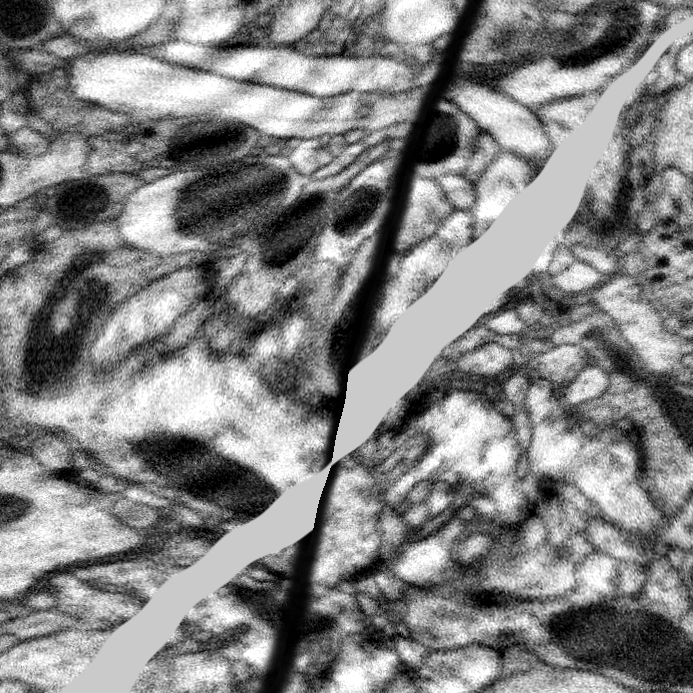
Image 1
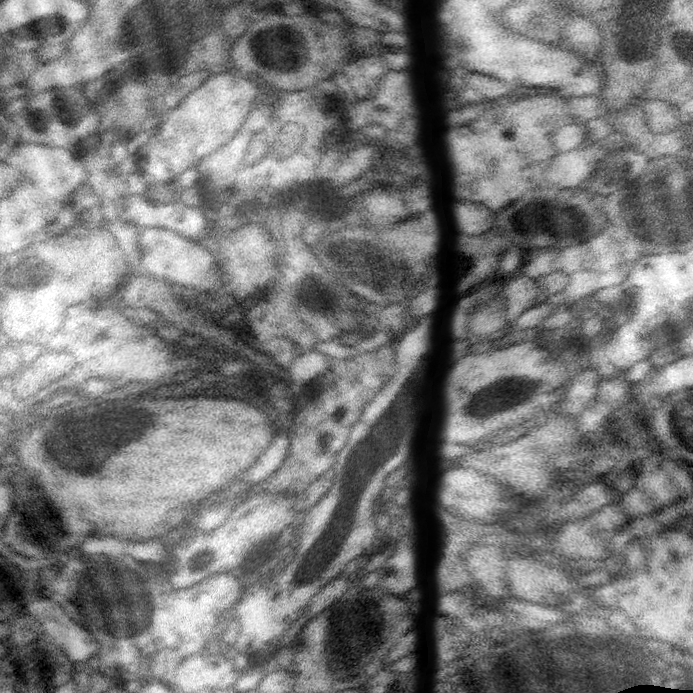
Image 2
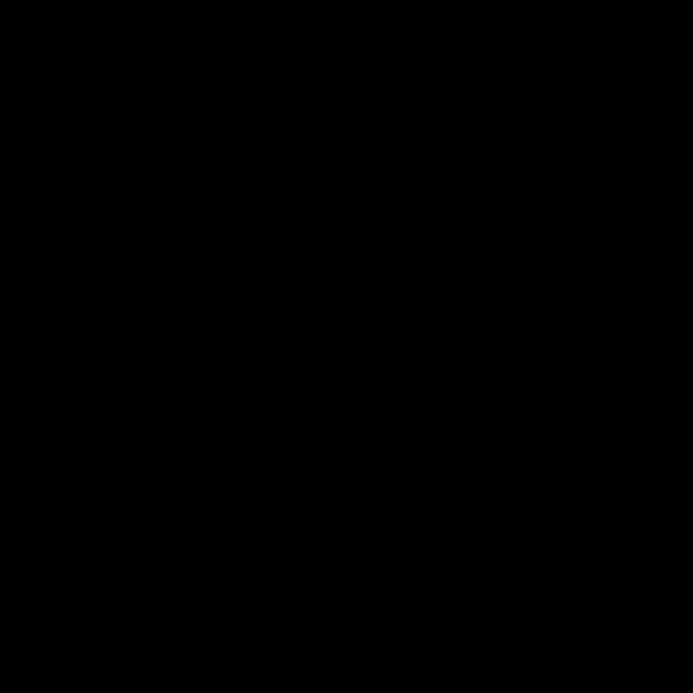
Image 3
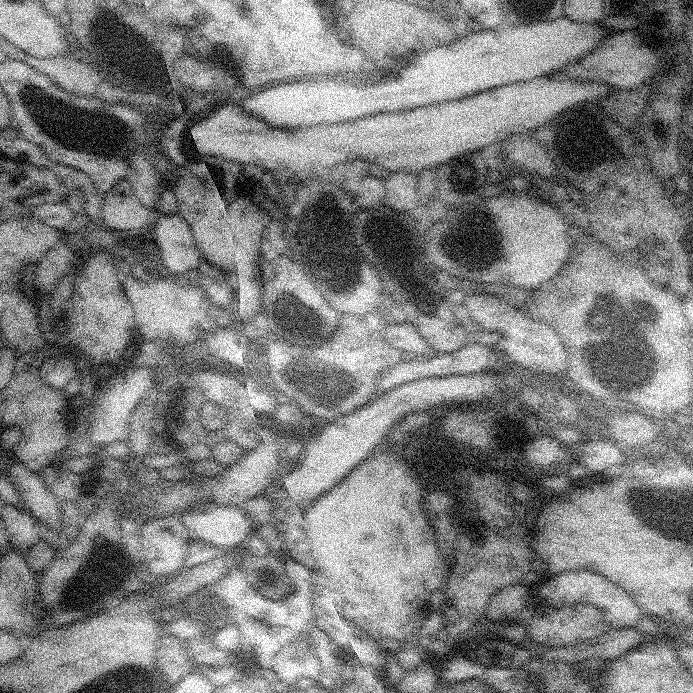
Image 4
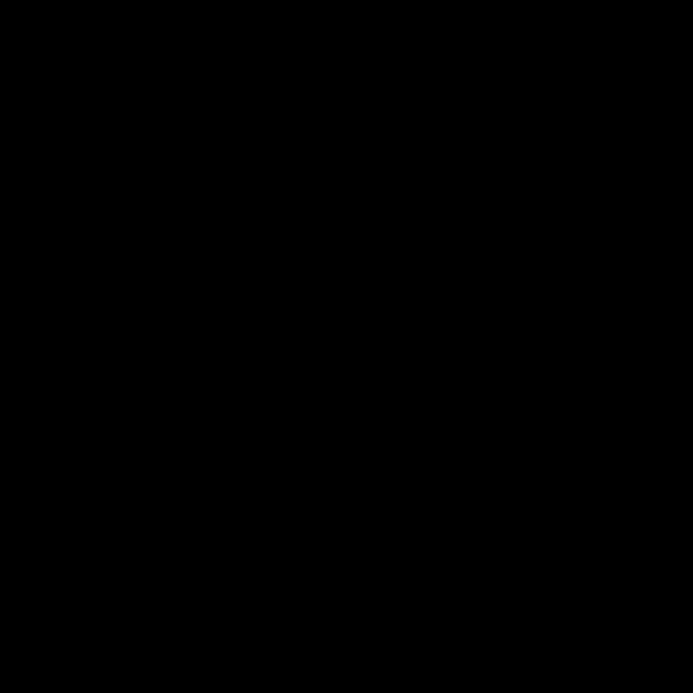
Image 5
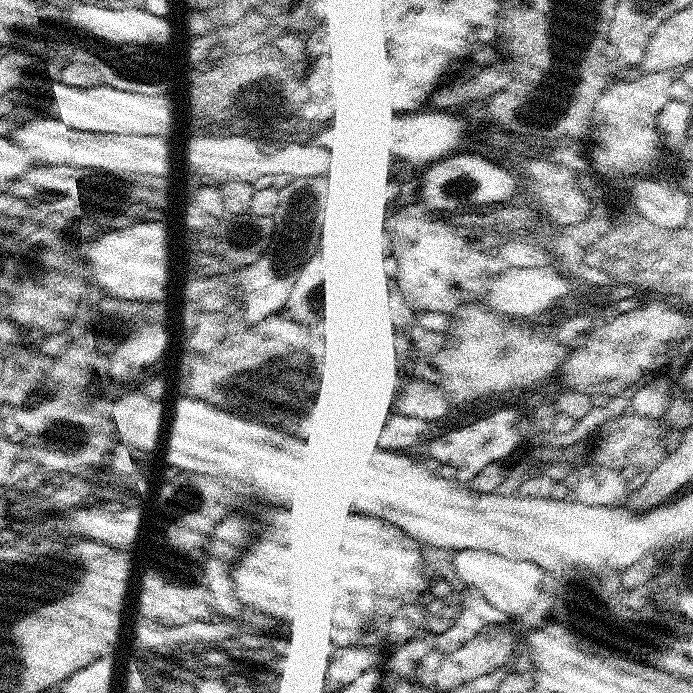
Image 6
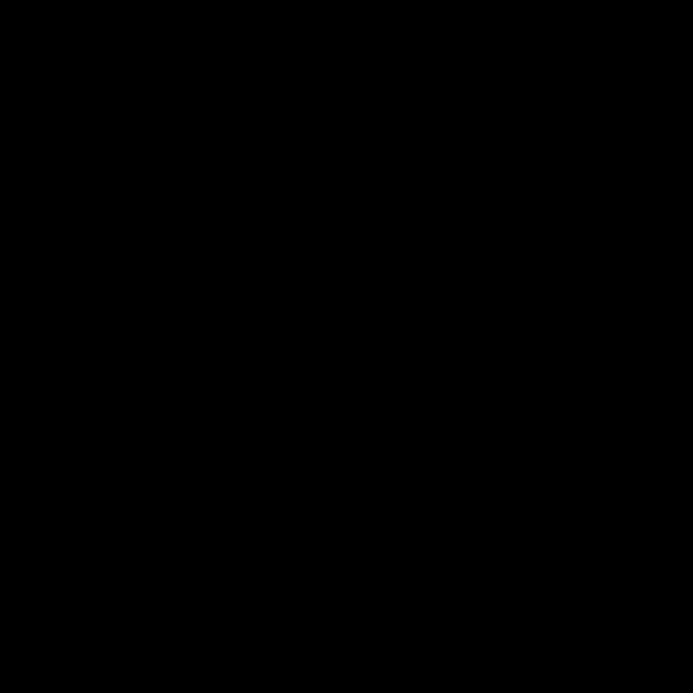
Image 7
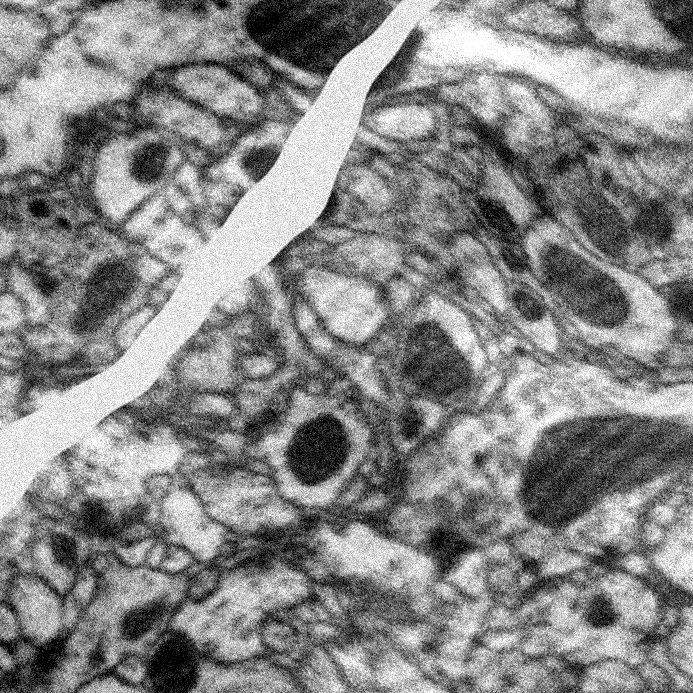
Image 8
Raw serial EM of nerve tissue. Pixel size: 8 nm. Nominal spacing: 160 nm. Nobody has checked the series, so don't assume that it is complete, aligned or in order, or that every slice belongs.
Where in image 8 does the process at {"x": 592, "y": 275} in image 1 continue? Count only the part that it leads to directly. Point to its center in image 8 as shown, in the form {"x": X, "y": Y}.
{"x": 181, "y": 249}

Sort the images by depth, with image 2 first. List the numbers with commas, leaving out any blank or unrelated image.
2, 6, 4, 1, 8

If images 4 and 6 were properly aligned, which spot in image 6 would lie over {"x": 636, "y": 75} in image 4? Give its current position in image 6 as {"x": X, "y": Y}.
{"x": 9, "y": 181}

